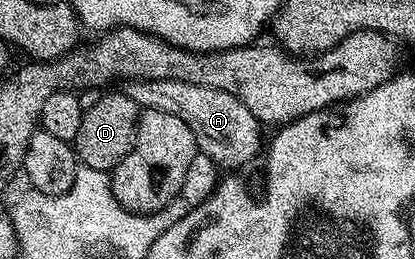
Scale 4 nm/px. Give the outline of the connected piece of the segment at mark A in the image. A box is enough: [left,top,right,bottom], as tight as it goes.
[122,80,261,167]

